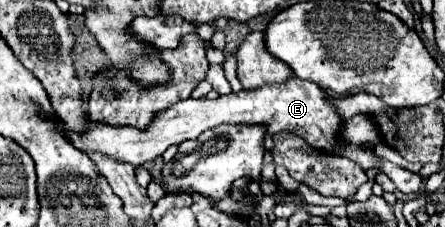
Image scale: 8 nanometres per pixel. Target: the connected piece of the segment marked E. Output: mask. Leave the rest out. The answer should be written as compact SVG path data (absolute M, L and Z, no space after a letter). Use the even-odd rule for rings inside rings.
M296 76L288 78L282 84L270 84L270 86L258 88L258 90L230 92L230 94L218 96L216 100L208 100L208 98L194 100L194 98L190 98L190 100L178 102L178 104L170 106L166 112L160 112L154 118L154 124L146 132L138 132L138 128L106 128L104 124L90 124L90 130L86 132L86 136L74 136L74 132L70 132L68 128L66 128L66 134L70 136L74 146L78 146L84 152L98 150L98 152L102 152L110 158L128 162L132 166L142 166L142 164L152 162L158 156L162 156L168 146L182 144L184 140L192 140L192 138L200 136L204 130L220 126L224 122L230 122L230 124L266 124L268 134L288 130L288 132L298 134L310 146L314 146L318 150L326 150L326 152L340 154L340 156L346 156L350 160L356 160L362 168L370 168L370 166L380 162L382 172L396 184L396 188L402 194L418 192L422 188L422 182L424 182L414 172L408 172L408 170L404 170L404 168L400 168L392 162L378 160L374 156L374 152L366 150L364 146L338 144L336 134L338 134L338 126L342 124L342 118L338 116L334 106L330 106L326 102L326 94L316 84L298 80Z

